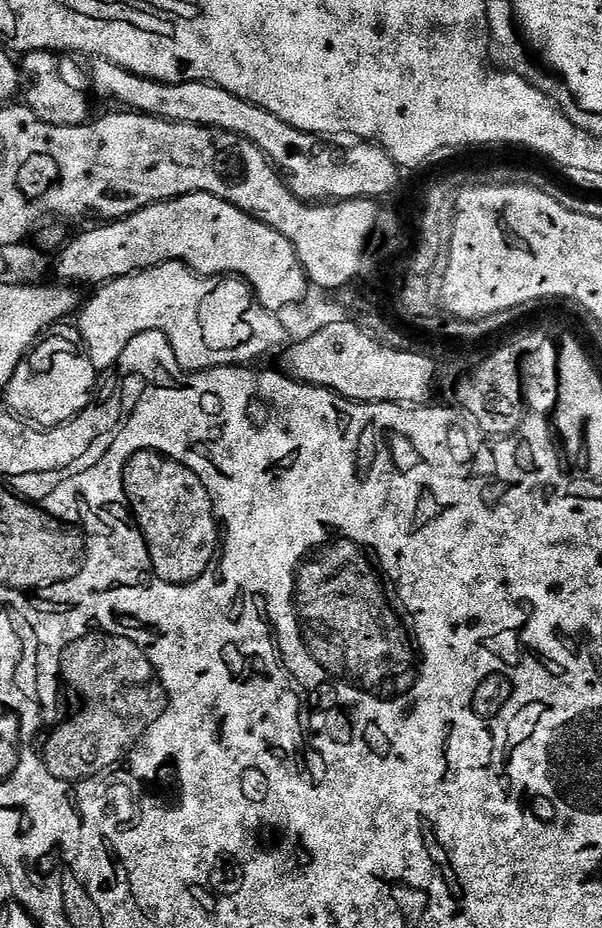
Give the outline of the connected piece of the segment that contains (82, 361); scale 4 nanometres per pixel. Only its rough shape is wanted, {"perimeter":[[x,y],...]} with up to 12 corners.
{"perimeter":[[59,324],[4,389],[9,411],[43,429],[76,419],[98,369]]}

